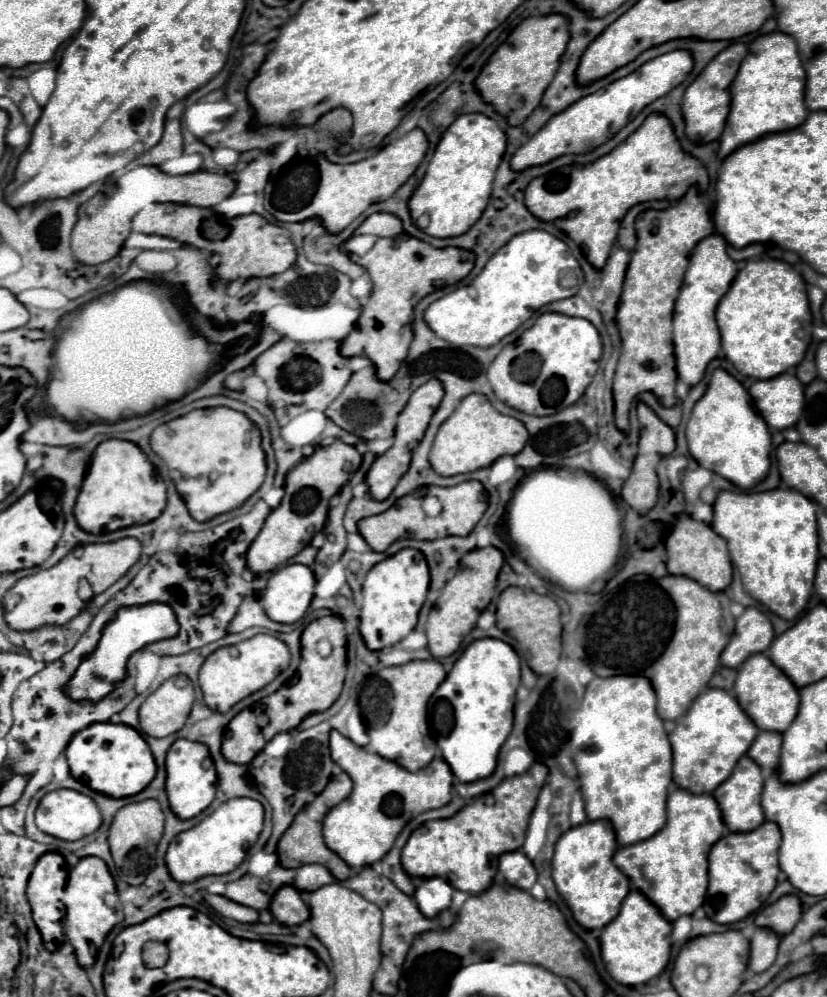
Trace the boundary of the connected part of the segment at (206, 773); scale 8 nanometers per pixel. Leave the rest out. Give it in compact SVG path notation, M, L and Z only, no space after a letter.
M178 738L166 756L166 794L168 802L178 818L194 818L204 812L216 794L216 768L214 760L210 758L210 750L202 742L194 742L188 738Z

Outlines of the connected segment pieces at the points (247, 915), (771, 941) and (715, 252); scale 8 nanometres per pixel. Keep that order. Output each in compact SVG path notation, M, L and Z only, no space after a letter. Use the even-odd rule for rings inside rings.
M202 892L204 900L216 910L220 912L222 916L226 918L234 918L238 922L258 922L258 912L254 908L244 908L242 904L236 904L224 896L216 896L216 894L208 894L208 892Z
M758 928L750 940L750 958L748 958L748 970L752 972L764 972L772 966L776 960L780 938L776 932L768 928Z
M712 234L698 242L698 246L690 254L690 264L684 276L684 284L674 308L674 349L672 335L672 352L676 354L676 370L678 378L688 384L696 386L704 374L710 360L714 360L720 352L720 330L714 318L716 306L720 298L728 292L738 268L736 262L726 254L726 240L720 234Z

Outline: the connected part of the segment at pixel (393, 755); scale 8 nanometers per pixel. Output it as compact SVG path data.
M412 660L402 666L378 670L378 682L370 690L364 690L368 694L366 698L370 700L362 700L362 714L370 732L370 748L376 754L400 764L410 772L418 772L432 762L436 756L436 742L428 730L426 708L430 696L444 678L444 666L438 660Z

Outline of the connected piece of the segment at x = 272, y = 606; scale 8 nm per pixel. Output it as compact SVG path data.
M286 564L278 568L262 594L266 614L282 624L300 620L314 596L314 584L316 578L304 564Z

